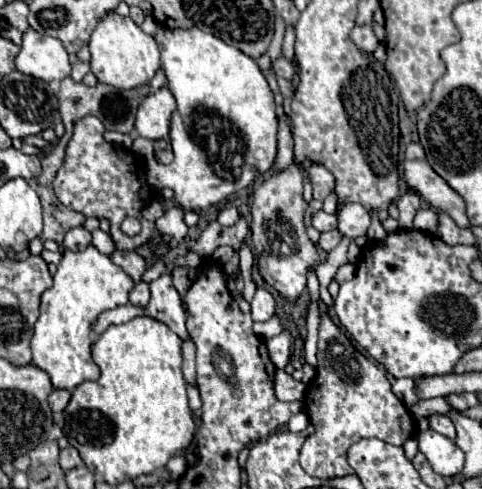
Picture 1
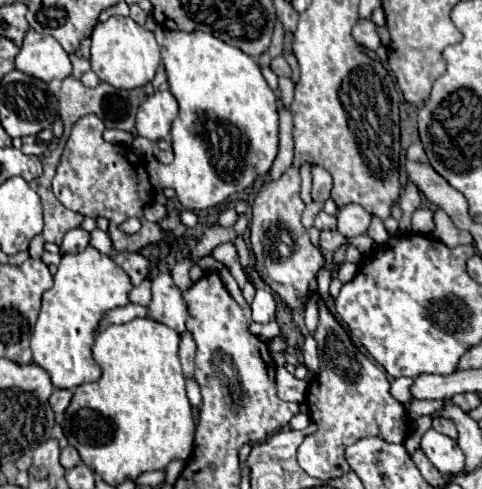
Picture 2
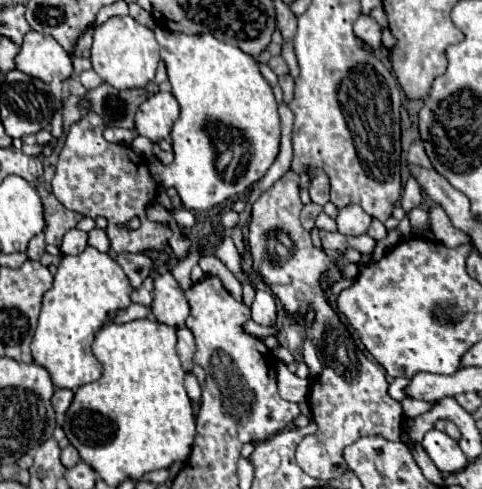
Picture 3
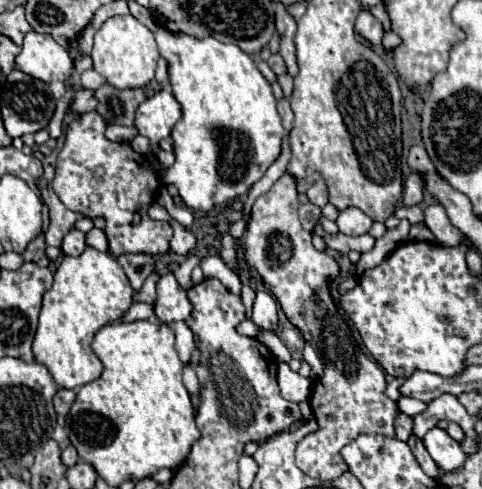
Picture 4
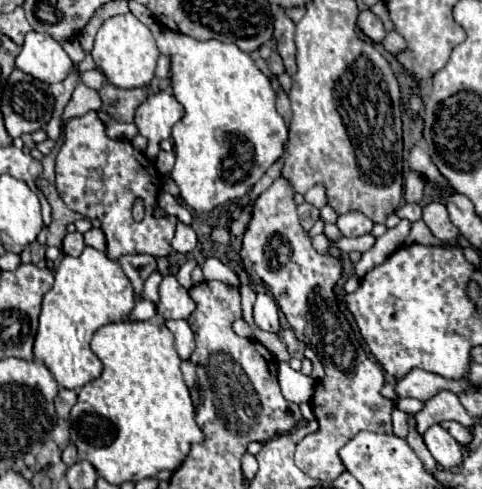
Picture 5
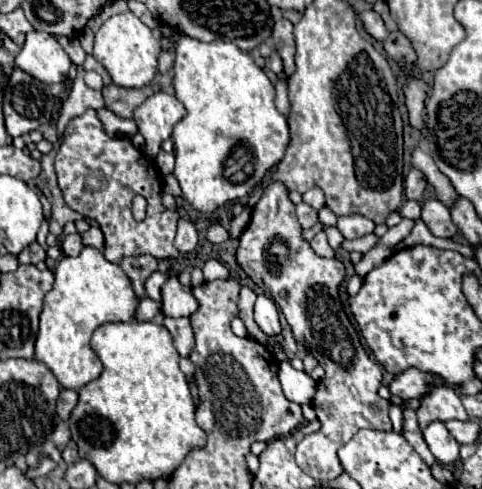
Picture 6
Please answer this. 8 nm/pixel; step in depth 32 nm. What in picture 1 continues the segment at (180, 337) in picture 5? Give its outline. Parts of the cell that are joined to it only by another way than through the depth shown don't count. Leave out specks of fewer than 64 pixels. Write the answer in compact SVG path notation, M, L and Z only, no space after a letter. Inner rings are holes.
M192 338L182 340L182 370L184 370L184 378L186 382L194 382L194 374L196 374L196 366L194 366L194 358L196 358L196 346L192 342Z

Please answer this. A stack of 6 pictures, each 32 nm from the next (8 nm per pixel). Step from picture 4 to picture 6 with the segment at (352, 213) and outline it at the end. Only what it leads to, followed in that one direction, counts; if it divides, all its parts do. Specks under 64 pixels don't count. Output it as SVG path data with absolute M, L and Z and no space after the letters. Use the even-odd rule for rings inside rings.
M352 214L352 216L338 218L338 230L348 240L362 238L366 234L372 234L374 228L376 228L376 224L372 220L368 220L366 216L360 216L360 214Z

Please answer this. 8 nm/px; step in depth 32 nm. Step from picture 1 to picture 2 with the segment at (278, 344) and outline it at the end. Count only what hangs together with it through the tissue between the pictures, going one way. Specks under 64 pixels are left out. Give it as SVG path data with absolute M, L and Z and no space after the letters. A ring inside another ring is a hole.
M280 336L272 340L270 352L272 352L272 358L274 358L276 364L286 364L286 362L284 362L284 356L282 356L282 350L284 350L284 348L286 348L286 344L284 344L284 340L282 340Z

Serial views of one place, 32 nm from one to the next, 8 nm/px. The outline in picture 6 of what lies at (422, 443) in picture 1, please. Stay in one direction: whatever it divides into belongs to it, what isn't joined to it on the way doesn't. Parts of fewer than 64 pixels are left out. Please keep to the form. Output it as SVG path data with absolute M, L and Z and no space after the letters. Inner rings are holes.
M434 420L432 424L428 424L424 428L422 434L424 434L424 440L426 440L428 448L432 450L432 454L436 456L438 462L452 464L454 460L458 460L460 444L450 436L448 428L444 428L444 422Z

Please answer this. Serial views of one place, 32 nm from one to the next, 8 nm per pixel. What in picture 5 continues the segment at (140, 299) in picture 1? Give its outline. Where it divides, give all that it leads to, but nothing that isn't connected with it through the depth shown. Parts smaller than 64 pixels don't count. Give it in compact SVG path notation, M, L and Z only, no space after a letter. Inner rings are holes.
M152 272L152 274L150 274L150 278L148 278L148 280L146 280L146 284L144 284L142 298L152 300L152 302L160 300L160 296L158 296L158 286L160 286L160 280L162 280L162 274L160 274L160 272Z

